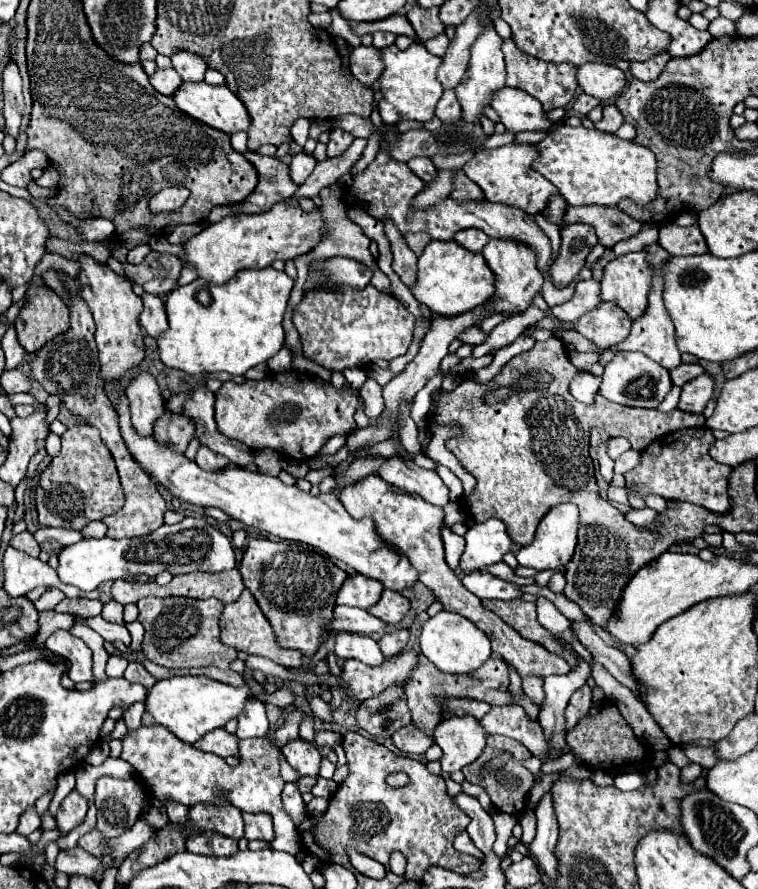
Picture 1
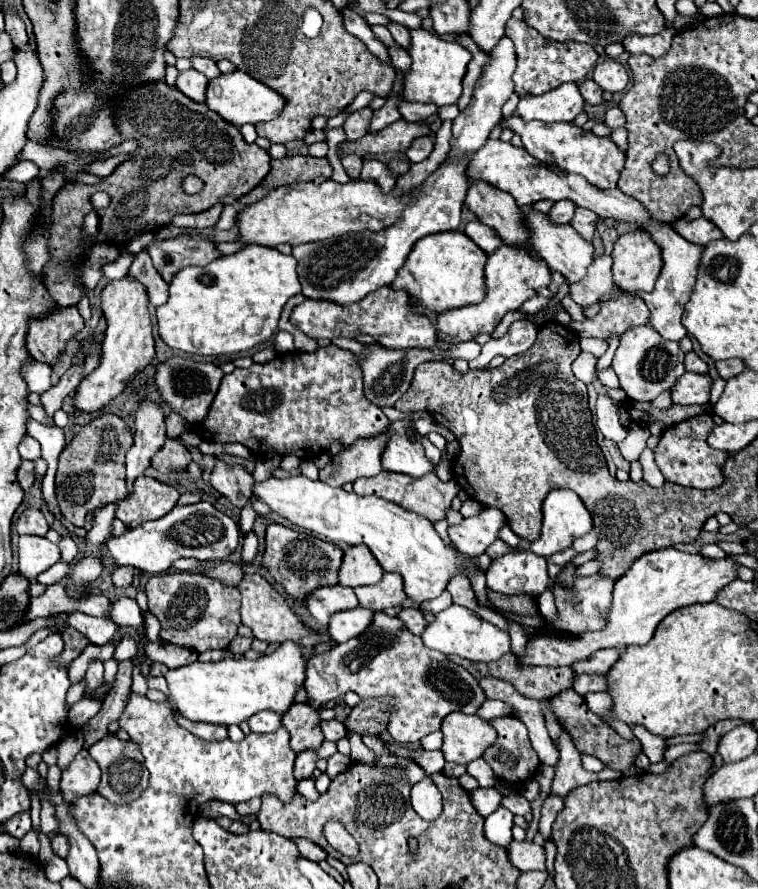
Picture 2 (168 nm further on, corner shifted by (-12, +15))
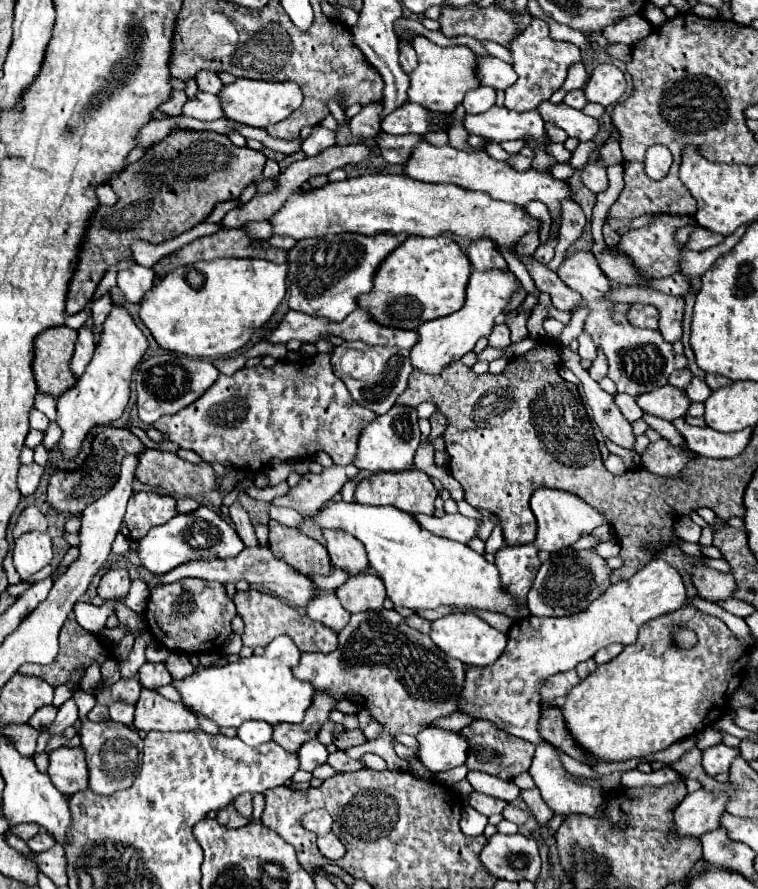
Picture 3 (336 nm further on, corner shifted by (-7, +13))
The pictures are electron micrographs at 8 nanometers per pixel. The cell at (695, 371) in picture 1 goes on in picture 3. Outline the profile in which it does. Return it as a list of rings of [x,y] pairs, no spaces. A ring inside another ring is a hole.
[[[686,368],[686,370],[674,370],[674,372],[670,374],[670,378],[668,378],[668,384],[674,386],[674,388],[684,390],[684,386],[688,386],[690,380],[692,380],[692,374],[690,374],[688,368]]]

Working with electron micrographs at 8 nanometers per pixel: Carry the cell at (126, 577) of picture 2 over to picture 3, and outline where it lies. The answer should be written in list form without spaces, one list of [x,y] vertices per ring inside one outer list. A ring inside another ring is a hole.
[[[108,570],[98,584],[98,596],[102,600],[116,600],[120,596],[126,596],[128,588],[130,578],[126,570]]]

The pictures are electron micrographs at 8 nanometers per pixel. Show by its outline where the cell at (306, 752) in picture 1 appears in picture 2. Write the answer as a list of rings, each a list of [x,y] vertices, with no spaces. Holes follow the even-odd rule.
[[[293,704],[289,712],[283,716],[283,726],[291,734],[293,752],[317,750],[323,744],[323,732],[319,728],[319,714],[315,708],[307,704]]]

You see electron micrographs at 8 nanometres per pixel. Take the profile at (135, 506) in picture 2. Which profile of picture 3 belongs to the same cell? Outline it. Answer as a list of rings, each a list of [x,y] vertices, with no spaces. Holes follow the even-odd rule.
[[[138,492],[130,498],[122,520],[122,534],[128,540],[140,540],[152,526],[160,526],[178,514],[176,500],[154,492]]]

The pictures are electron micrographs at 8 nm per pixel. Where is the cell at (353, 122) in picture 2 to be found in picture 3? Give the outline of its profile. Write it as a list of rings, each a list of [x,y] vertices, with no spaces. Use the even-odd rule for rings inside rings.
[[[380,102],[362,106],[362,110],[348,122],[352,134],[360,138],[368,138],[368,136],[374,138],[380,132],[380,120],[382,120],[380,110],[382,110]]]

